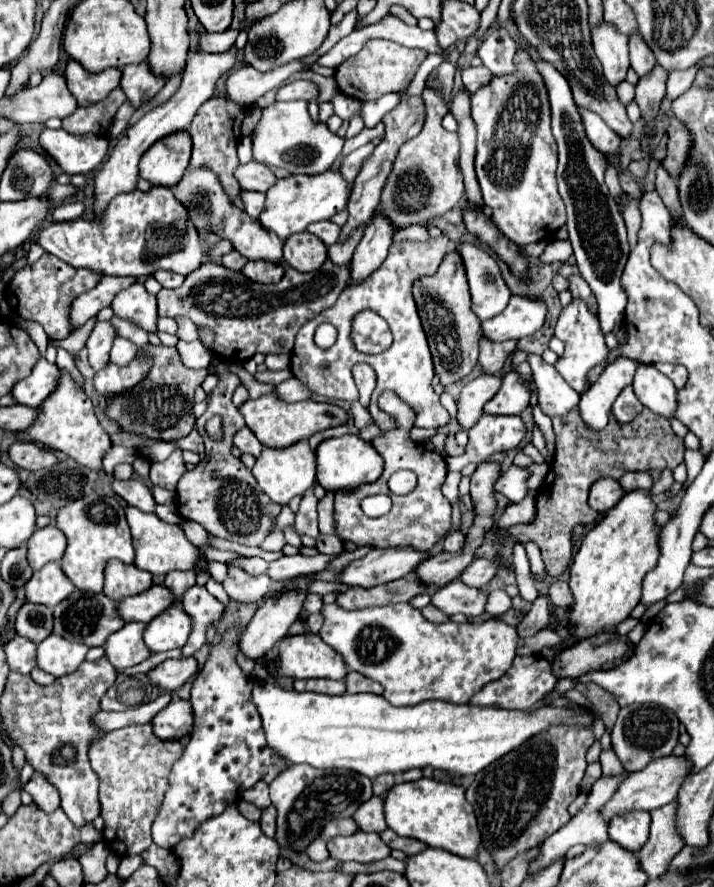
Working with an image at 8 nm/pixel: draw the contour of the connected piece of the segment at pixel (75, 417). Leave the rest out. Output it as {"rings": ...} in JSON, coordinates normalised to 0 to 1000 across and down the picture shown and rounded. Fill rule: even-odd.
{"rings":[[[84,417],[81,435],[53,458],[53,469],[50,469],[48,478],[31,487],[22,487],[20,492],[28,498],[50,498],[50,501],[62,501],[67,505],[84,507],[92,514],[104,516],[106,521],[112,521],[129,530],[143,528],[143,512],[157,503],[151,489],[143,485],[143,480],[134,474],[129,451],[120,446],[118,437],[112,437],[101,428],[98,419],[92,419],[92,417]]]}

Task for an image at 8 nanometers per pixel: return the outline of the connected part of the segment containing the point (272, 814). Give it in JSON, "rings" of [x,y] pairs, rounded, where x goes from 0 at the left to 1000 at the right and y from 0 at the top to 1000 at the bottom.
{"rings":[[[375,909],[375,911],[367,913],[364,931],[367,931],[367,936],[370,936],[373,943],[384,945],[384,940],[387,940],[387,909]]]}

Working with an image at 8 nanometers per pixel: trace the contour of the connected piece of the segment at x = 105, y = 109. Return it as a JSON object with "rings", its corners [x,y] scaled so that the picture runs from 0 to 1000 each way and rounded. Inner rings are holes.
{"rings":[[[168,99],[157,101],[151,110],[137,115],[134,120],[106,122],[95,133],[87,135],[87,144],[98,151],[134,151],[143,156],[154,153],[154,138],[162,124],[174,117],[174,104]]]}

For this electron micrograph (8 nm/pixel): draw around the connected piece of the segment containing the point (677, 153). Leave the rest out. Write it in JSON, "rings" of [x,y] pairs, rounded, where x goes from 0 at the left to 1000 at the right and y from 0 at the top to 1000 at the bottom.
{"rings":[[[947,133],[936,135],[933,151],[936,151],[936,174],[930,178],[930,187],[947,203],[952,198],[952,187],[958,187],[958,178],[964,178],[964,165],[969,160],[969,153],[964,151],[964,147],[958,147],[958,142],[952,142]]]}

